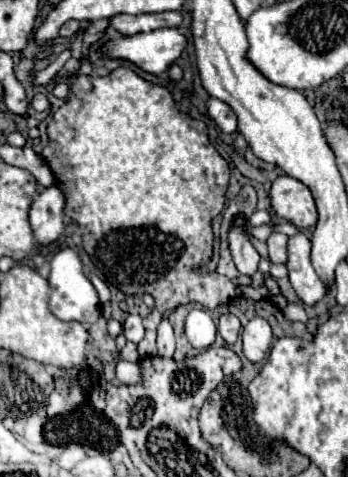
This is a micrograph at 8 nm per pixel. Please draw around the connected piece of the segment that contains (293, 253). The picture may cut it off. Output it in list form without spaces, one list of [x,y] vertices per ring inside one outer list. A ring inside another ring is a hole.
[[[296,235],[288,241],[286,267],[292,289],[304,305],[316,305],[326,295],[326,287],[310,263],[310,239],[306,235]]]

